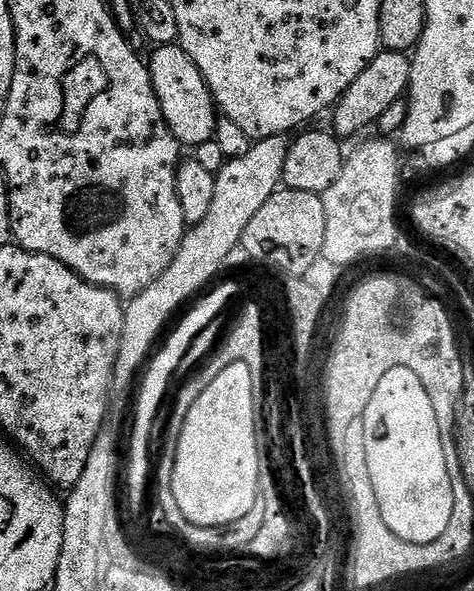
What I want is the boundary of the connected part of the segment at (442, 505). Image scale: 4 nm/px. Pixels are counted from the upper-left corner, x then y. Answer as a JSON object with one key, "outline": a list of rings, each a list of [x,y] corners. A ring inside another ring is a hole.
{"outline":[[[398,366],[385,372],[361,421],[365,428],[365,457],[369,459],[373,492],[377,492],[377,504],[381,504],[381,516],[385,524],[389,524],[389,532],[414,546],[435,542],[437,536],[449,528],[455,493],[451,469],[445,464],[437,412],[433,412],[425,384],[421,384],[409,368]]]}

